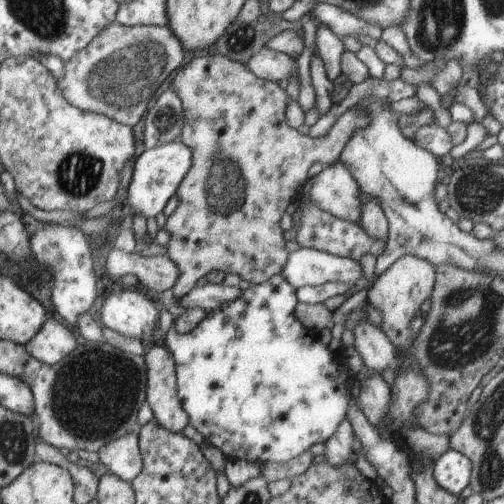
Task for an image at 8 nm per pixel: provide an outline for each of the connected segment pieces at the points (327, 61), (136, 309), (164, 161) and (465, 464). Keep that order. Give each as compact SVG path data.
M321 24L321 26L317 26L317 31L315 32L315 45L317 54L323 62L325 75L332 82L341 74L340 58L344 52L342 42L336 40L333 32Z
M108 285L105 288L107 288L108 294L101 305L101 310L99 310L99 323L101 326L118 334L123 334L123 336L146 342L147 338L153 334L155 322L158 322L157 310L153 306L153 301L132 287L120 288L115 293L110 292Z
M175 140L154 148L146 149L139 154L133 164L133 172L127 188L127 209L135 216L148 218L159 218L159 212L163 210L169 196L175 192L177 184L190 171L193 161L193 153L184 144Z
M455 450L445 451L433 463L432 476L435 483L451 496L458 497L469 485L470 461Z

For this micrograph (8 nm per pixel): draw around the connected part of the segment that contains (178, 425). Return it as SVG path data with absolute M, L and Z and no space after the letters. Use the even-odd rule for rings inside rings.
M148 346L143 358L146 364L146 401L155 422L171 433L181 433L187 420L185 408L177 396L177 364L163 346Z

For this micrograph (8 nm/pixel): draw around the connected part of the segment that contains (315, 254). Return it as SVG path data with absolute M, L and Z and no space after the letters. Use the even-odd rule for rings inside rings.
M305 248L289 254L281 276L297 289L301 286L322 286L325 282L353 284L363 276L363 272L359 262L351 258Z

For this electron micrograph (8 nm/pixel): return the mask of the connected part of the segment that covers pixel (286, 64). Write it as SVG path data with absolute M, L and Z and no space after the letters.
M264 47L257 54L253 54L243 66L246 66L247 70L259 79L266 79L277 84L281 82L285 85L288 78L298 76L295 61L281 52Z

